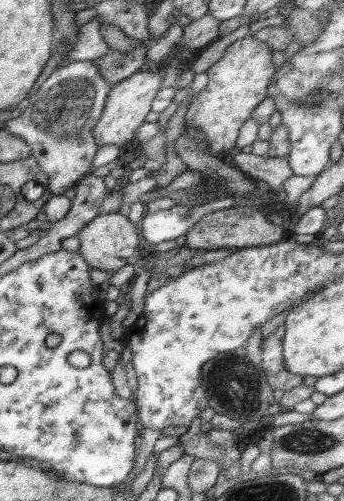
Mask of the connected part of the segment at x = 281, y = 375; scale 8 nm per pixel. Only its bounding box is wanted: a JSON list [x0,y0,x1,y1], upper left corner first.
[261,324,302,392]

